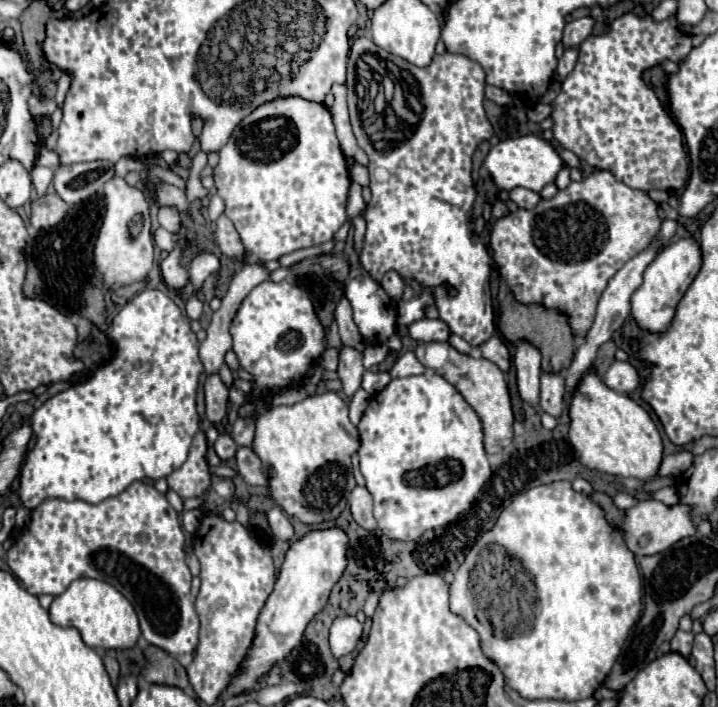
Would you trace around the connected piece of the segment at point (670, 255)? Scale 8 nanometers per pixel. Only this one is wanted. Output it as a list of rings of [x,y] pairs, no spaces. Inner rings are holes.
[[[681,238],[669,246],[665,246],[657,258],[645,268],[643,284],[635,290],[631,298],[631,314],[643,330],[649,332],[665,332],[675,314],[675,306],[693,282],[701,268],[701,246],[695,238]]]

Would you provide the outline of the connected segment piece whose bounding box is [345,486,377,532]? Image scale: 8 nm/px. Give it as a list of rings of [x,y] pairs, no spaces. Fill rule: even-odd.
[[[355,486],[351,492],[345,494],[345,498],[357,524],[361,524],[369,532],[377,528],[377,520],[373,518],[373,500],[363,486]]]

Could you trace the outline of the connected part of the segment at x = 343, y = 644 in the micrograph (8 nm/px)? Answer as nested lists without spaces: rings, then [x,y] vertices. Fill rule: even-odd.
[[[341,616],[333,622],[329,642],[331,642],[331,652],[335,658],[341,658],[349,652],[353,652],[363,636],[363,624],[357,622],[357,618],[351,616]]]

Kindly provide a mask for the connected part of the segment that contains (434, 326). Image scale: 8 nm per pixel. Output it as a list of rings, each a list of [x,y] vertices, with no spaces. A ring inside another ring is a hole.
[[[419,320],[409,326],[409,336],[417,342],[447,342],[451,332],[443,320]]]

